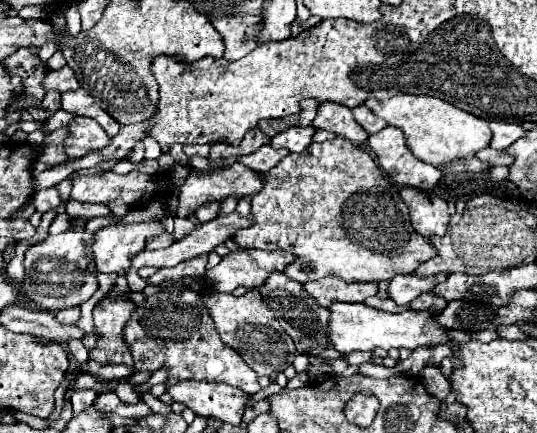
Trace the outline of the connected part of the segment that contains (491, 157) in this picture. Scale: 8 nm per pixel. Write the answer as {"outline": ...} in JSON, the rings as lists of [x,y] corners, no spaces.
{"outline":[[[486,147],[486,149],[478,151],[478,153],[476,153],[476,157],[478,157],[480,161],[488,163],[488,169],[490,169],[490,167],[496,167],[496,165],[508,165],[508,163],[512,163],[512,157],[510,157],[510,155],[506,155],[504,151],[490,149],[490,147]]]}

